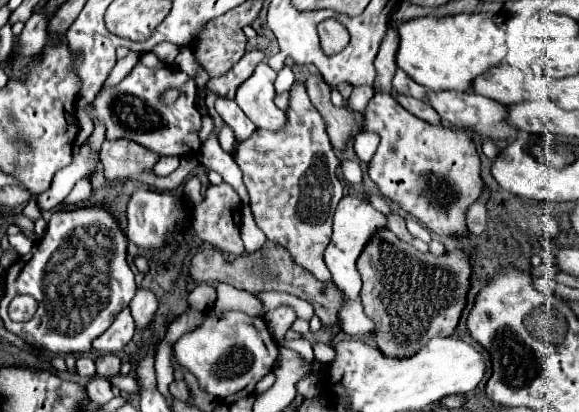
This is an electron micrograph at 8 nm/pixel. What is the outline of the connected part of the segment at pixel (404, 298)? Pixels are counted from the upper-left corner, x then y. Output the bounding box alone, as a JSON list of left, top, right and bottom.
[358,230,470,358]

